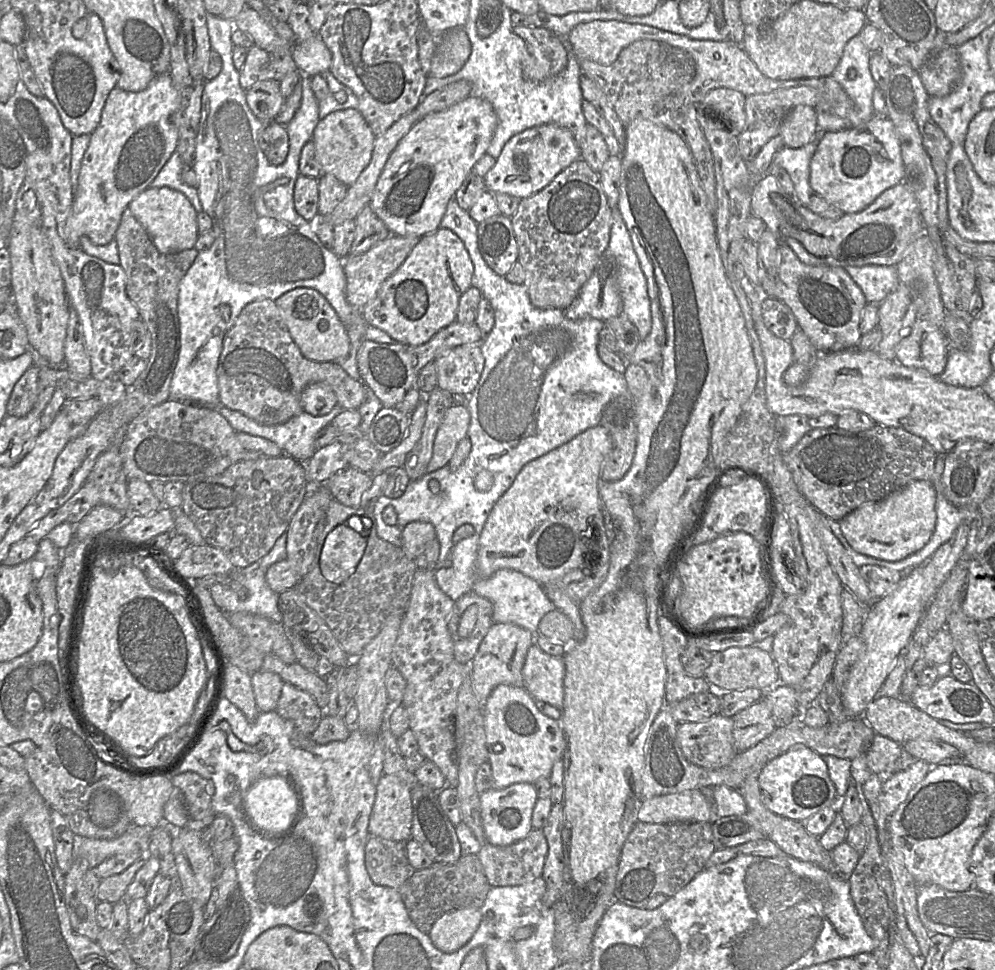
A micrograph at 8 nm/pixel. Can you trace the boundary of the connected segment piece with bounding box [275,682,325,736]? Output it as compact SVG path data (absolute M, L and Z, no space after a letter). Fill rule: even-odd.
M288 682L283 684L275 711L282 718L290 720L294 724L295 728L306 736L311 736L325 715L324 711L317 705L316 701L309 693Z

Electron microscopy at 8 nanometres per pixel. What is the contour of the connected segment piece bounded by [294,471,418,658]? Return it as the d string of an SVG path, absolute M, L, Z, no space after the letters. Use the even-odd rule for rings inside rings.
M384 471L374 474L371 486L363 493L358 506L345 506L336 499L333 499L327 509L324 526L317 538L315 557L305 576L300 578L294 587L304 596L306 603L317 615L328 625L341 648L350 658L356 658L365 648L365 646L380 633L385 623L390 617L403 616L408 606L413 578L418 565L414 559L408 558L402 547L395 546L392 543L383 540L377 534L376 521L374 517L374 507L378 498L383 494L391 471ZM346 523L353 530L367 539L367 545L364 554L357 565L355 571L349 578L341 583L328 581L320 570L320 554L328 534L338 525Z

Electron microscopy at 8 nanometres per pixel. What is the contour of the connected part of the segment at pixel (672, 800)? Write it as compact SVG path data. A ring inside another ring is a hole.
M700 789L655 796L641 802L638 821L649 824L709 822L712 805Z

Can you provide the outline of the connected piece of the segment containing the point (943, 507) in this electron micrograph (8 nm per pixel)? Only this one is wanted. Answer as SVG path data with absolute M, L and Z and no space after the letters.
M938 455L935 461L935 468L934 468L934 476L933 476L933 483L936 489L937 493L937 502L936 502L936 526L935 530L933 532L933 535L931 536L930 540L927 542L927 544L921 548L919 551L909 555L908 557L898 560L898 561L887 561L882 560L878 558L874 558L868 555L861 554L857 552L848 542L846 537L844 536L840 521L836 521L834 519L827 517L828 525L831 529L831 531L834 533L834 535L839 539L849 556L853 559L853 561L861 568L863 565L877 565L880 567L885 567L891 570L895 570L898 572L901 572L905 569L914 568L918 565L923 565L927 563L932 555L937 551L939 547L941 547L944 543L946 543L955 533L956 529L962 522L968 522L972 517L977 517L978 508L962 508L957 507L953 505L951 502L947 500L943 493L943 487L942 487L942 475L945 468L945 456L944 455Z

